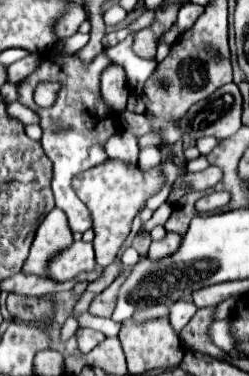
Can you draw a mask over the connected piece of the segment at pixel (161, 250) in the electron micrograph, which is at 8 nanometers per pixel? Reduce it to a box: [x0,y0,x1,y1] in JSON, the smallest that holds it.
[149,233,181,259]

